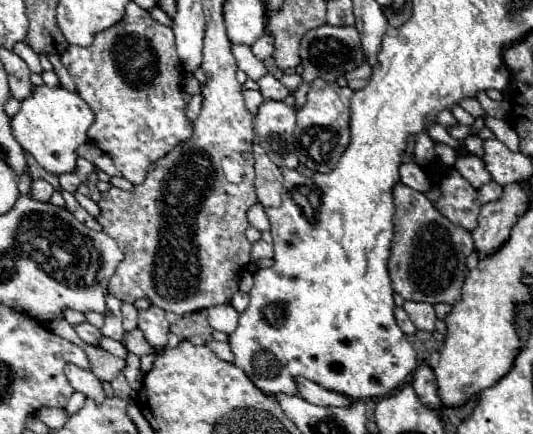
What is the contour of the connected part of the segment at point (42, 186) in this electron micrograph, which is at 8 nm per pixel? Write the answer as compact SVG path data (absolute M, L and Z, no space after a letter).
M38 178L38 180L32 182L32 196L34 196L36 200L48 202L50 196L52 196L52 192L54 192L54 188L52 188L50 182L46 182L46 180L42 180L42 178Z

